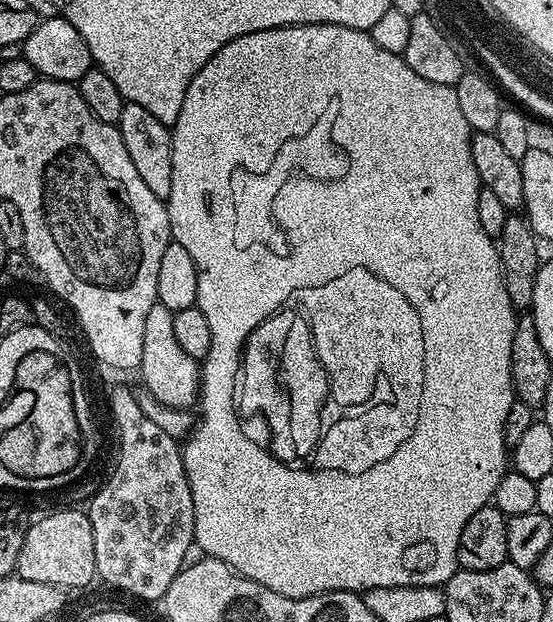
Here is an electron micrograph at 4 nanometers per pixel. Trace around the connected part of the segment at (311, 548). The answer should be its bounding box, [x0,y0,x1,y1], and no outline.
[167,25,518,597]

